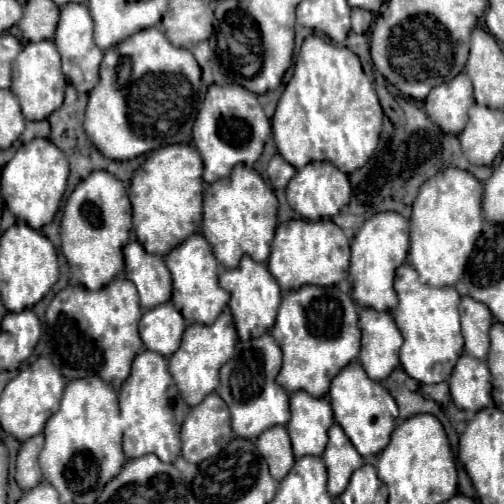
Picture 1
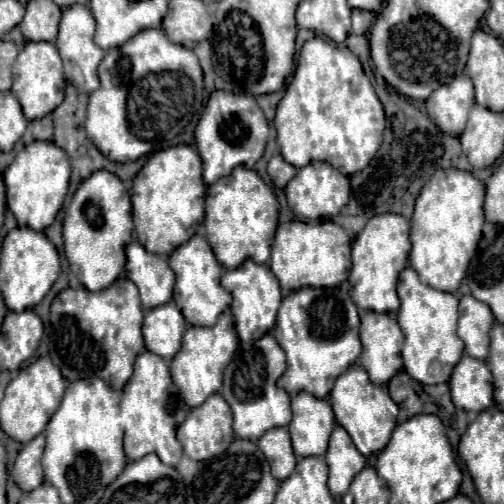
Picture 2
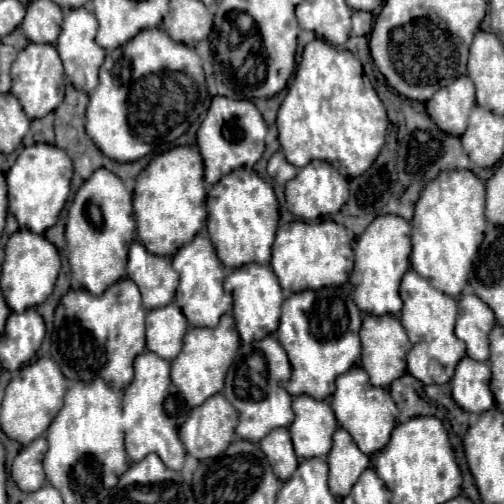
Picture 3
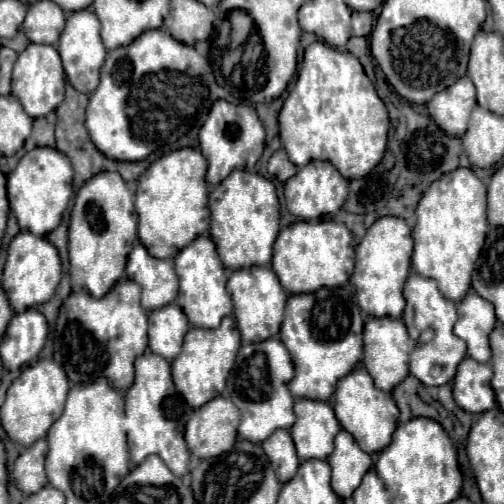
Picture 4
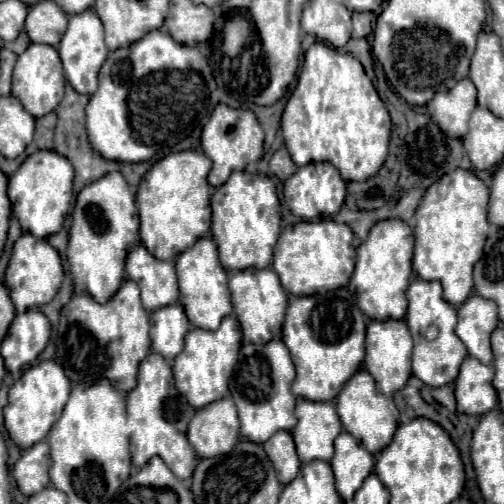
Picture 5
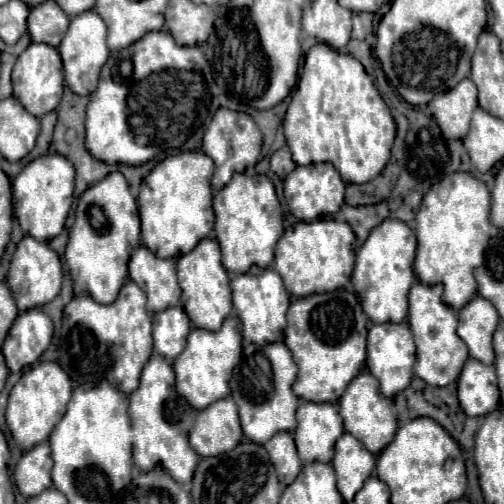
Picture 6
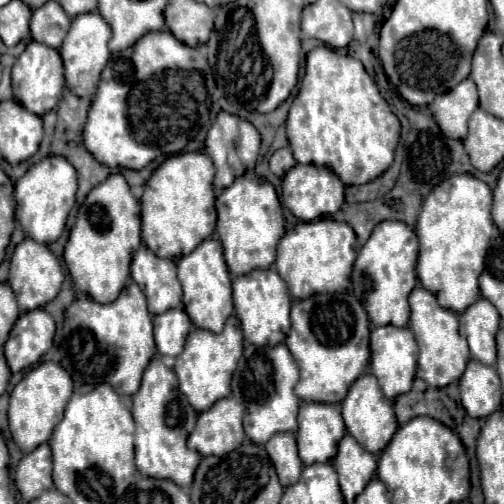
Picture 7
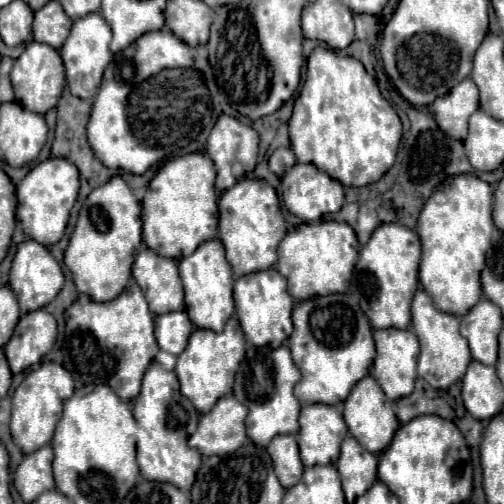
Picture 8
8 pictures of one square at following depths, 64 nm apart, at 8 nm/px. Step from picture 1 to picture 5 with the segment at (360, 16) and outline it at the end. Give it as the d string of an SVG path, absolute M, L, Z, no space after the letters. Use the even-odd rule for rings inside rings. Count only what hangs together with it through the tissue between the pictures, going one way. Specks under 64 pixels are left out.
M364 12L364 14L354 14L354 38L366 38L372 32L372 14Z

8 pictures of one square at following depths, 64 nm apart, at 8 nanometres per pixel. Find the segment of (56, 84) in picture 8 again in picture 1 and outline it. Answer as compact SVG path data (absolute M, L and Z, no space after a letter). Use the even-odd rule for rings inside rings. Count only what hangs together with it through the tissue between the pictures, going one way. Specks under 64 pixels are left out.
M52 40L26 44L12 64L12 92L18 96L26 120L44 120L64 102L66 80L60 70L60 54Z

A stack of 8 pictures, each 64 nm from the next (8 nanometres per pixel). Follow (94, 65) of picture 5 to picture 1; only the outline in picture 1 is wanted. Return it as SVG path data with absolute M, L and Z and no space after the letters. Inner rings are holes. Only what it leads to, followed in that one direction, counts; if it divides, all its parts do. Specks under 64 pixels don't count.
M66 4L60 10L60 22L56 28L54 44L58 46L60 58L62 58L62 72L66 80L78 90L78 92L90 92L96 86L98 80L98 66L104 56L104 52L94 44L92 38L92 16L84 4Z

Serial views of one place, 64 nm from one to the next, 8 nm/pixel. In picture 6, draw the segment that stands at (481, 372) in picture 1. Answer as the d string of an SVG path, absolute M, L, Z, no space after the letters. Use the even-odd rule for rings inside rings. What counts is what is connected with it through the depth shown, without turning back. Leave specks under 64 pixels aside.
M468 358L458 378L458 400L468 416L486 416L500 406L500 390L494 366Z

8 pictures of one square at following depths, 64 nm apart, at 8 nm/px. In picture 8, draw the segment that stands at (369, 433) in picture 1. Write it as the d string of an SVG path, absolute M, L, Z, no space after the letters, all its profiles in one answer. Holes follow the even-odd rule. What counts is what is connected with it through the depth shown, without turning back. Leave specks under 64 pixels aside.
M366 376L352 388L348 400L344 402L344 420L346 420L350 434L358 440L358 444L362 448L368 448L368 452L372 452L372 454L382 454L388 448L388 444L392 442L392 436L400 424L392 410L390 400L384 396L382 388L378 386L378 382L372 376Z

